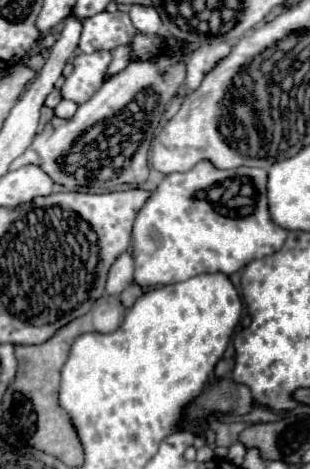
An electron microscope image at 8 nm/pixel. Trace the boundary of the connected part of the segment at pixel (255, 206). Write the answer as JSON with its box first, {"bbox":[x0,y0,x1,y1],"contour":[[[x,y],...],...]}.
{"bbox":[133,160,287,286],"contour":[[[209,160],[195,164],[187,172],[165,176],[159,188],[149,196],[139,210],[133,224],[133,258],[135,278],[139,286],[165,286],[177,284],[197,274],[233,274],[251,260],[259,260],[281,250],[287,230],[277,226],[267,208],[267,170],[239,166],[233,170],[219,170]]]}

